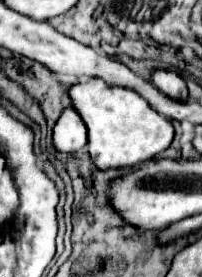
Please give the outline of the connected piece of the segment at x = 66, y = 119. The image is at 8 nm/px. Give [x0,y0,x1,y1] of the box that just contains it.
[53,106,87,152]

